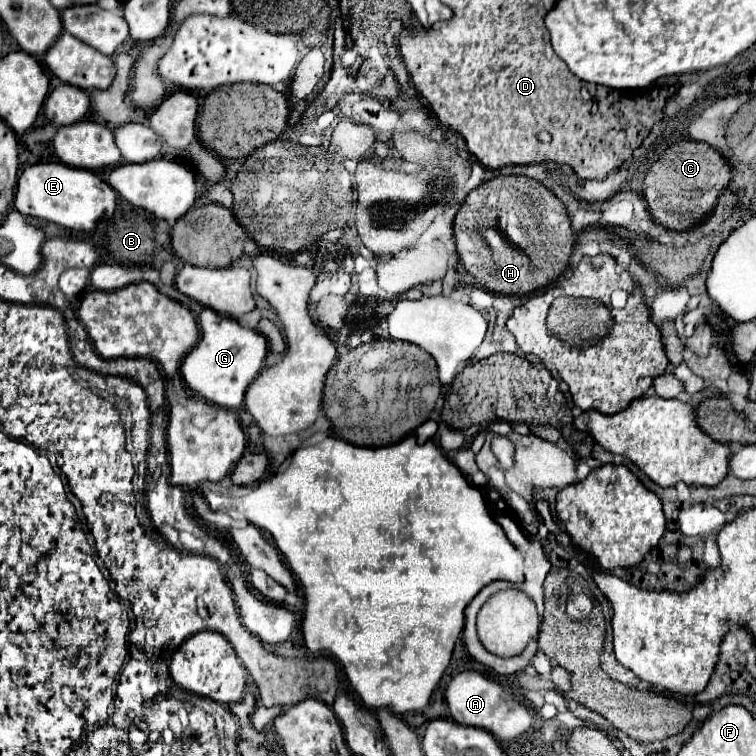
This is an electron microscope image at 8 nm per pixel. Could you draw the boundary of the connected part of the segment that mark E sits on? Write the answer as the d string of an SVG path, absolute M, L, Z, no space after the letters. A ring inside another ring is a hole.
M41 162L25 168L19 176L13 208L25 216L55 222L69 230L89 232L95 228L99 218L113 216L115 200L115 190L97 174L83 168L69 168L61 162Z

